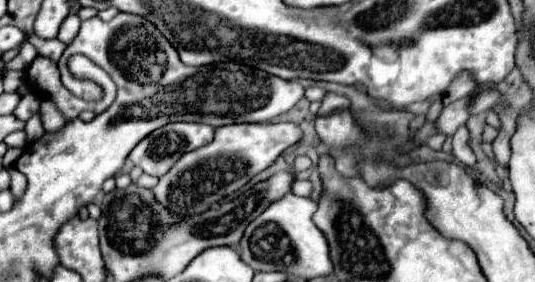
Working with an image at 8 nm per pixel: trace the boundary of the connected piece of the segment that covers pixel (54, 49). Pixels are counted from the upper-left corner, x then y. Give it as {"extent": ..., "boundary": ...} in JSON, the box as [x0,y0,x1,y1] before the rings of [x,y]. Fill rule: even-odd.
{"extent":[30,35,66,63],"boundary":[[[36,35],[30,37],[32,39],[32,45],[36,47],[36,51],[42,55],[42,57],[48,57],[52,59],[54,63],[58,63],[58,59],[62,57],[62,51],[66,49],[64,43],[58,43],[58,41],[46,41],[46,39],[40,39]]]}

